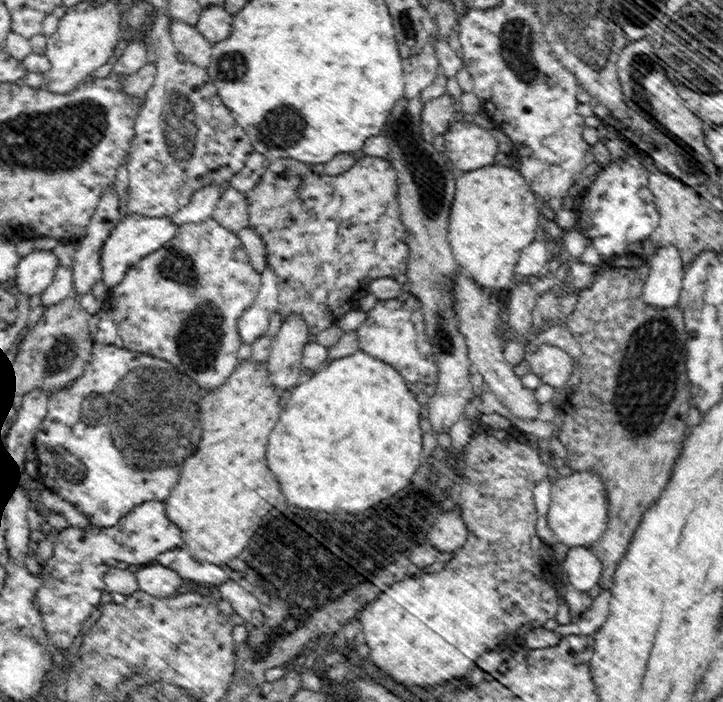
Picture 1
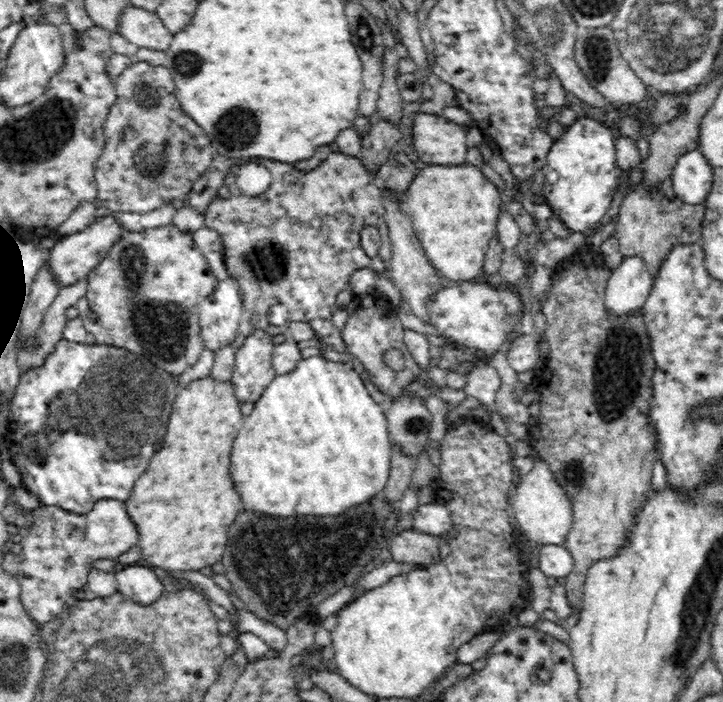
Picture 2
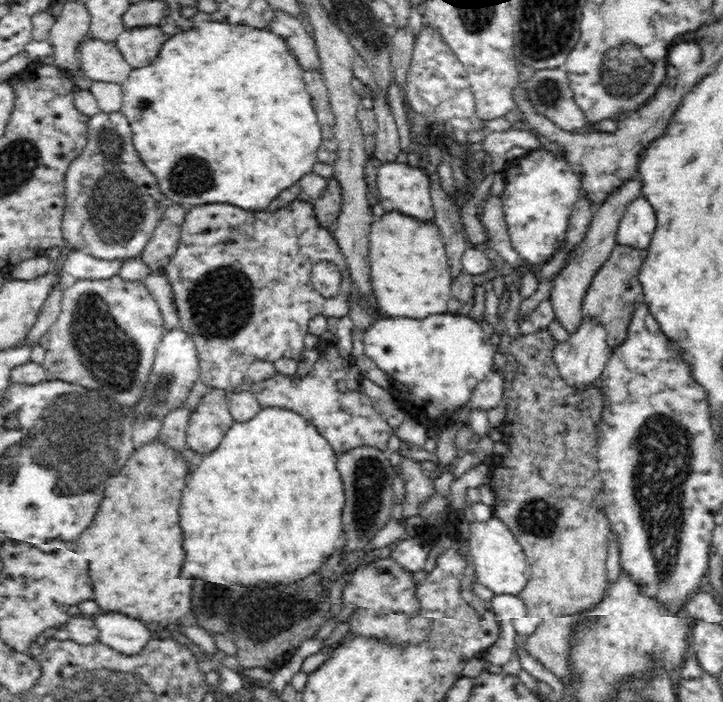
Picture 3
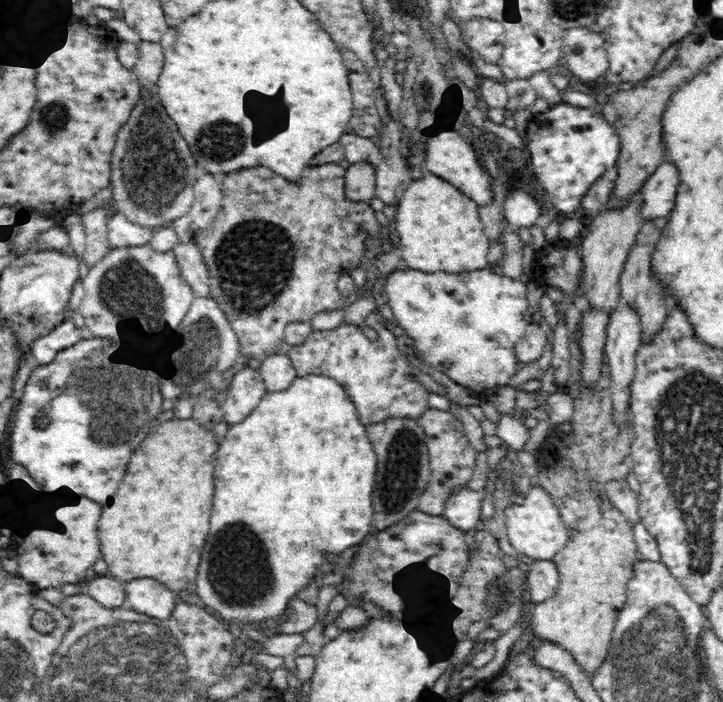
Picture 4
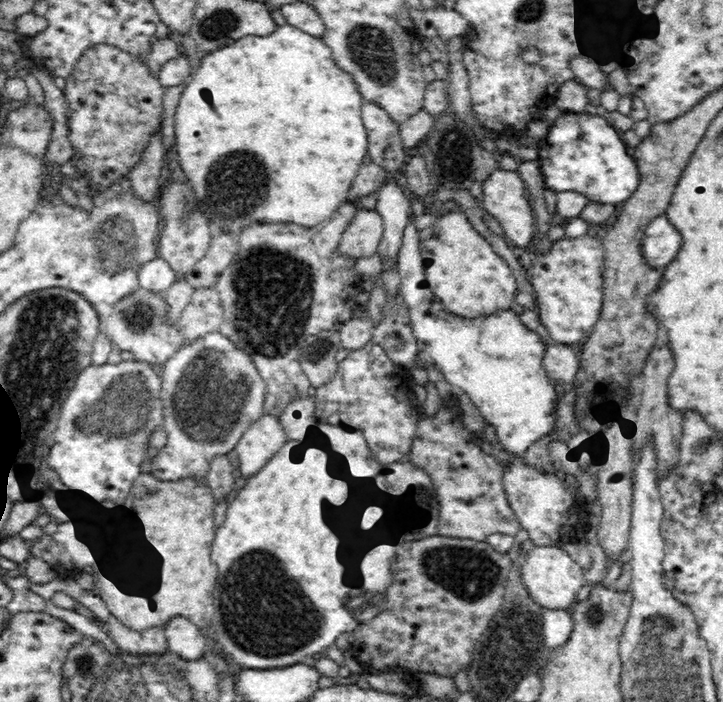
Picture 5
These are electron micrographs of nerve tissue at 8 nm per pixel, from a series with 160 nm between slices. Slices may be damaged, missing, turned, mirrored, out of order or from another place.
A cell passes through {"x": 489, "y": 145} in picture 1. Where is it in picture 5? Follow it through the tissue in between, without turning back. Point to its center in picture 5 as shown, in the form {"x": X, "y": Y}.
{"x": 505, "y": 196}

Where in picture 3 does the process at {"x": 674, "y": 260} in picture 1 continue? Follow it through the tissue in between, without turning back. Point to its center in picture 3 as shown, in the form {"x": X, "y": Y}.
{"x": 581, "y": 359}

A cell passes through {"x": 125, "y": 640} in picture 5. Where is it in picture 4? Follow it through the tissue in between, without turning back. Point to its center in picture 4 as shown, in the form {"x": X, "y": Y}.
{"x": 110, "y": 593}

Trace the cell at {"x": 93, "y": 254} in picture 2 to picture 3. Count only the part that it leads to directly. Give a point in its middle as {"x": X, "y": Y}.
{"x": 15, "y": 311}

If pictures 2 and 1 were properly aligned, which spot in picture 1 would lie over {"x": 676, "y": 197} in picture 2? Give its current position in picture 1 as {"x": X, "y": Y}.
{"x": 708, "y": 214}

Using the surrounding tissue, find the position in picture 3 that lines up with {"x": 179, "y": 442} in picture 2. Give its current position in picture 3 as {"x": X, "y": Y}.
{"x": 140, "y": 483}

